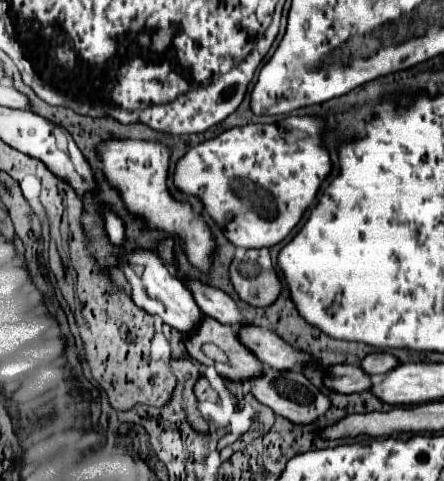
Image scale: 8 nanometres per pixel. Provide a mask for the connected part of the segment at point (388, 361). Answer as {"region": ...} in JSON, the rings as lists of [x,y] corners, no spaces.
{"region":[[[372,353],[366,355],[362,361],[362,369],[370,375],[386,375],[390,373],[390,369],[396,369],[398,365],[400,361],[390,353]]]}

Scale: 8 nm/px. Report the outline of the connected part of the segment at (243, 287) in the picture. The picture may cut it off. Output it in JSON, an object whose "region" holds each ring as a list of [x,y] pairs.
{"region":[[[248,249],[230,265],[230,279],[242,301],[254,307],[272,305],[282,291],[268,249]]]}

